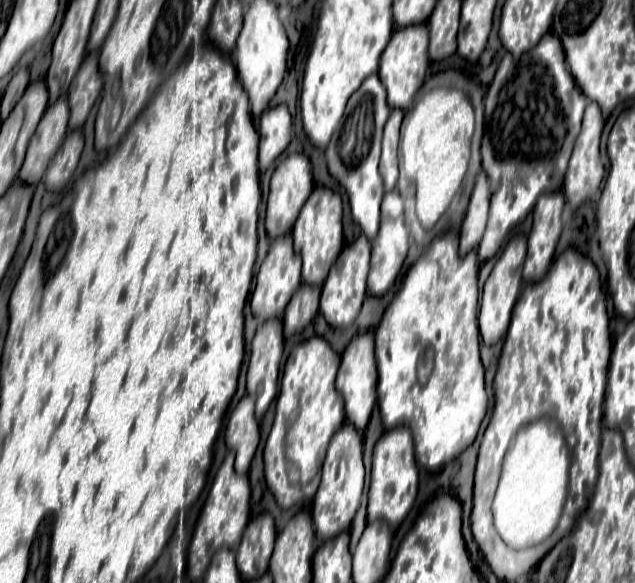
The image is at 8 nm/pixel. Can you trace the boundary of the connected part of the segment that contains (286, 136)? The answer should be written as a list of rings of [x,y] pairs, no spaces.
[[[284,104],[270,106],[258,120],[260,130],[260,170],[266,170],[290,144],[292,120]]]

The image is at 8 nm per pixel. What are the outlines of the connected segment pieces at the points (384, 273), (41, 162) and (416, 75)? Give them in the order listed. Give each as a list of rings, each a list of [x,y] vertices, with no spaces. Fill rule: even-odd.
[[[388,190],[384,194],[384,206],[382,206],[382,220],[380,220],[380,230],[376,238],[372,240],[372,260],[370,260],[370,274],[368,274],[368,292],[374,296],[384,294],[396,280],[404,258],[410,248],[410,238],[408,238],[408,228],[404,222],[402,214],[402,200],[396,190]]]
[[[62,94],[54,104],[48,106],[44,118],[40,118],[38,122],[34,136],[30,138],[26,158],[20,170],[20,178],[24,182],[36,186],[42,180],[48,162],[52,160],[52,156],[56,154],[56,150],[64,140],[66,130],[68,130],[68,102],[66,96]]]
[[[412,26],[412,30],[394,28],[392,38],[384,48],[384,54],[380,56],[380,70],[378,70],[378,76],[386,88],[388,106],[408,108],[418,88],[426,80],[426,74],[428,74],[428,28],[426,26]]]

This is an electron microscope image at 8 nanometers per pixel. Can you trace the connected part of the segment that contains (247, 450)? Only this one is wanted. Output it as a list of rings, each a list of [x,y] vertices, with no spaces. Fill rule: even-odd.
[[[244,394],[236,404],[236,408],[232,410],[226,426],[226,444],[228,448],[236,450],[238,472],[248,472],[258,440],[260,440],[260,434],[258,434],[258,420],[254,414],[254,402],[252,402],[252,396]]]

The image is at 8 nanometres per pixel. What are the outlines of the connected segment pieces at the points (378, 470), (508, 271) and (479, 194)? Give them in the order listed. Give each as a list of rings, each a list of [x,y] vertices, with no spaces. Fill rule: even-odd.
[[[396,426],[392,430],[386,430],[374,446],[372,482],[368,492],[368,518],[370,520],[382,518],[388,524],[398,526],[412,508],[416,492],[418,492],[418,468],[414,460],[412,432],[408,430],[408,426]]]
[[[518,234],[506,244],[506,248],[498,256],[498,262],[494,264],[494,268],[492,268],[492,272],[490,272],[486,284],[484,284],[484,294],[482,294],[480,312],[478,312],[478,326],[480,326],[480,334],[482,334],[484,342],[488,342],[488,344],[494,344],[496,340],[502,340],[506,330],[508,330],[512,308],[514,308],[516,298],[522,290],[524,256],[526,256],[526,236]]]
[[[480,170],[478,180],[474,184],[474,192],[470,196],[470,204],[468,204],[464,222],[462,222],[460,256],[464,256],[468,250],[472,250],[480,244],[482,232],[486,228],[486,220],[488,220],[488,204],[490,204],[488,174],[484,174],[484,170]]]

